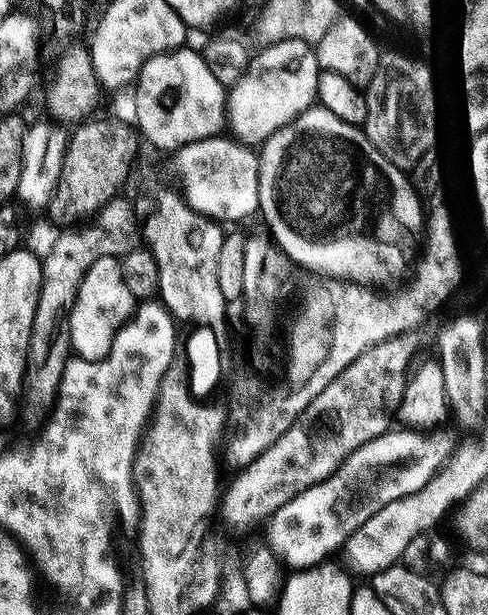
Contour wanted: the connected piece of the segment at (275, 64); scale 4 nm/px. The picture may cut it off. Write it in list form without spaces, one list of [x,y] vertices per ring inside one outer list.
[[[290,38],[285,41],[265,44],[260,54],[249,60],[246,71],[236,84],[231,86],[226,93],[226,125],[231,136],[249,147],[259,147],[264,144],[266,138],[274,135],[282,127],[286,127],[298,115],[302,115],[307,109],[313,108],[316,101],[316,88],[322,72],[315,48],[302,39]]]

